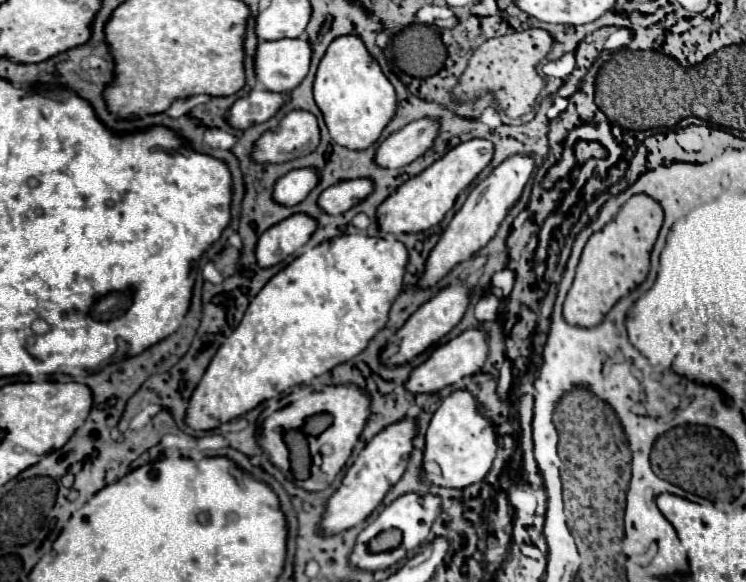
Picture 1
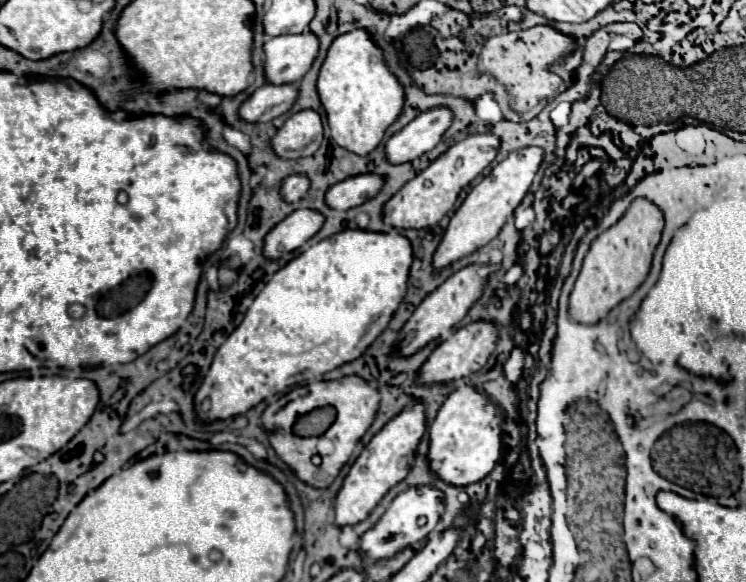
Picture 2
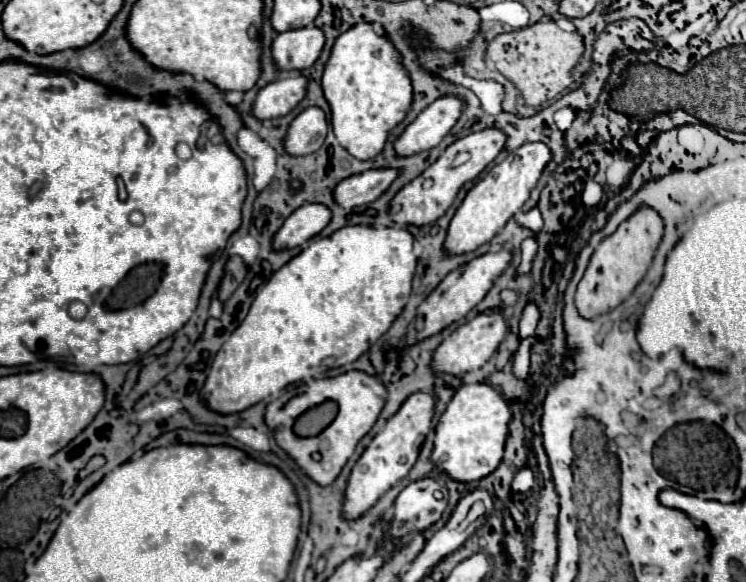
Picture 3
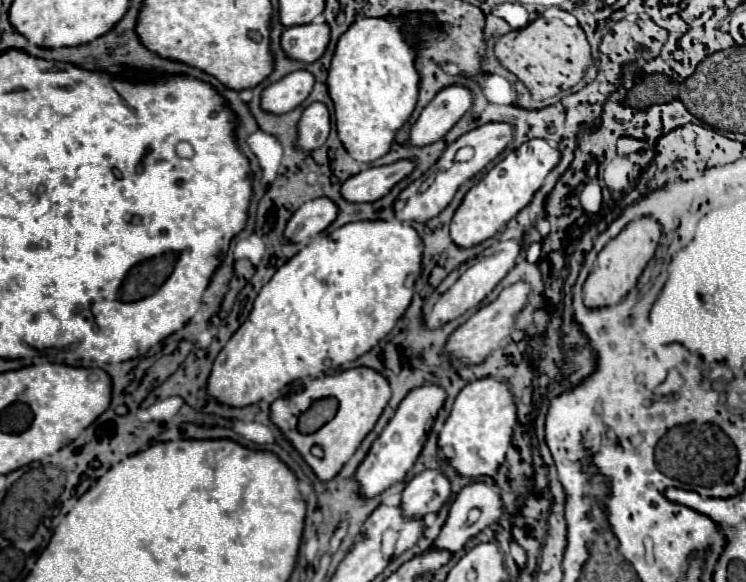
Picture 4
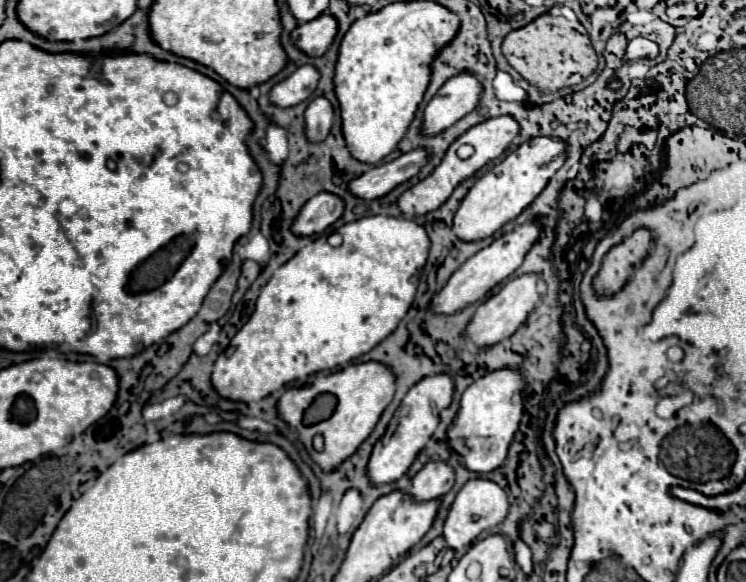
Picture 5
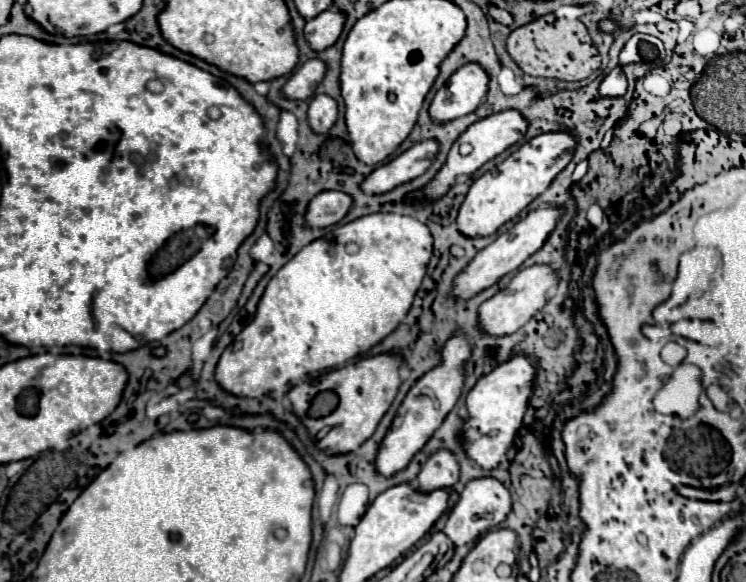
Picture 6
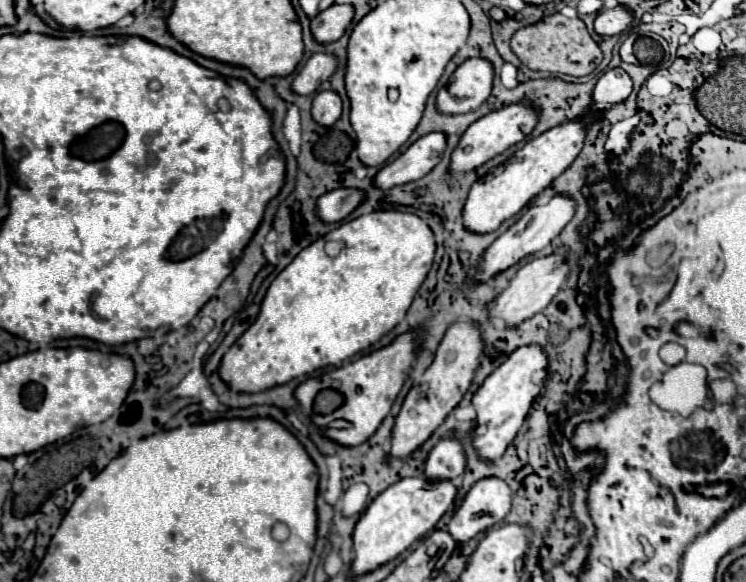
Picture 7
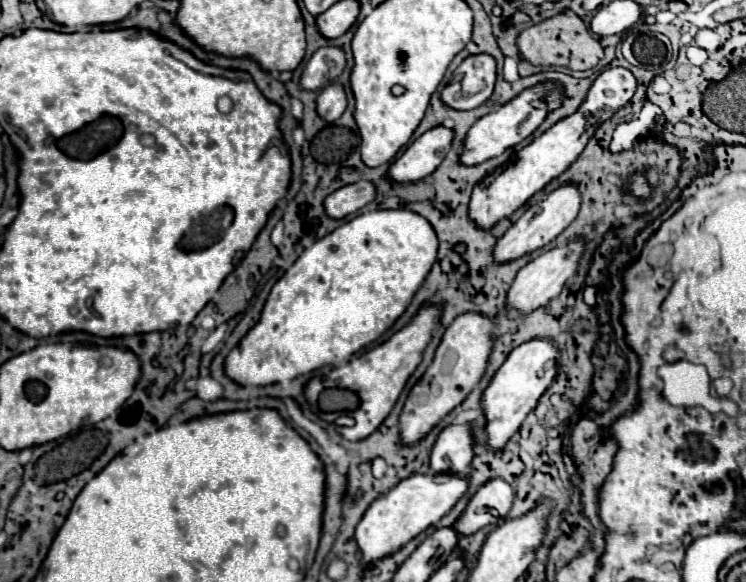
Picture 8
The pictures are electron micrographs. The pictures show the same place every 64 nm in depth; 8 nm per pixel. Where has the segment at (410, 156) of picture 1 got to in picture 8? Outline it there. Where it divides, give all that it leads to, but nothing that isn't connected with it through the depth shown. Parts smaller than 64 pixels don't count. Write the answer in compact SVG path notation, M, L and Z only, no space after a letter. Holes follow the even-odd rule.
M490 54L468 56L442 90L442 100L456 110L472 110L484 104L494 90L496 60Z

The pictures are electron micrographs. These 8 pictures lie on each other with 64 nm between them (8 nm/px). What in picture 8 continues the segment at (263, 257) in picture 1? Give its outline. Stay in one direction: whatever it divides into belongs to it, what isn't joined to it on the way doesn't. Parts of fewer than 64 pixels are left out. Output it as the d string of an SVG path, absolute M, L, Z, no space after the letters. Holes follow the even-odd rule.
M360 180L336 190L332 196L328 196L328 200L324 200L324 206L328 208L328 216L346 218L348 214L368 206L374 198L376 198L374 184L370 180Z

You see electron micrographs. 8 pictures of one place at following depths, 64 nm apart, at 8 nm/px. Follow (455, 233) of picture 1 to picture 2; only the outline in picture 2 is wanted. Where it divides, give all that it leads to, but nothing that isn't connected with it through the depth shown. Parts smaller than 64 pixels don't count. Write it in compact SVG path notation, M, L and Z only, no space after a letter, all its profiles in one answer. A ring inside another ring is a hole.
M528 146L528 148L516 150L504 162L498 162L492 168L492 172L468 192L466 200L452 216L452 220L446 228L446 234L440 242L440 246L436 248L436 256L434 256L436 268L446 268L448 264L476 252L480 246L484 246L492 238L496 238L500 228L506 224L508 216L512 216L512 212L518 208L518 204L528 194L542 162L544 162L544 150L538 146Z

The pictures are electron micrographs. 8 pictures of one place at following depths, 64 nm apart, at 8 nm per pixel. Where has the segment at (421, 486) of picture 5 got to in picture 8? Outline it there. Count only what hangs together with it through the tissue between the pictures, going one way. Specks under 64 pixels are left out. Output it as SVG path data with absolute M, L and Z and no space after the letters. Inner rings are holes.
M454 422L448 424L436 438L430 456L430 468L434 472L470 474L474 470L472 458L474 458L472 422L462 422L462 424Z

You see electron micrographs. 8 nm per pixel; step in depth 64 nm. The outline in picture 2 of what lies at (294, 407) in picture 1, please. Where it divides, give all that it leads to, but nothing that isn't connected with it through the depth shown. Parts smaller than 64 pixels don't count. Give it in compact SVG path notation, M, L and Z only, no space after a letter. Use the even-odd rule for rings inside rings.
M344 376L340 380L312 380L304 386L296 386L276 402L268 404L262 416L262 424L270 434L270 444L276 450L276 454L296 472L296 476L304 482L308 482L314 488L328 488L334 478L340 474L342 466L348 462L352 456L358 440L366 434L366 430L372 426L376 414L380 408L380 392L378 388L370 386L364 378L360 376ZM322 406L334 406L338 416L334 424L318 438L296 438L292 436L292 426L298 416L322 408ZM320 454L322 464L314 466L312 456Z

